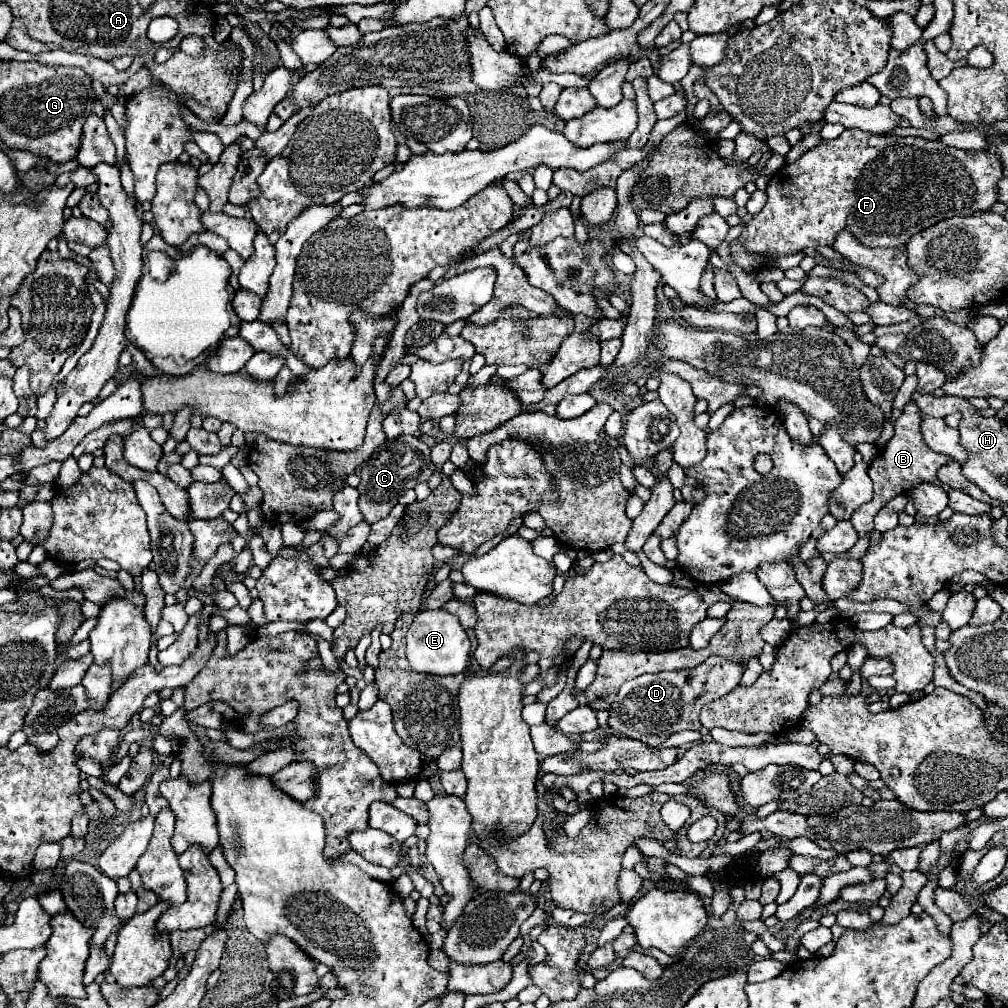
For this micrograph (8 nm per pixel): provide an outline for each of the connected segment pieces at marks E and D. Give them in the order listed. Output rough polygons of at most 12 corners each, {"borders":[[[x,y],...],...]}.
{"borders":[[[420,611],[406,633],[416,673],[458,675],[470,639],[456,615]],[[746,665],[694,669],[626,681],[608,727],[660,745],[700,729],[700,709],[738,687]]]}

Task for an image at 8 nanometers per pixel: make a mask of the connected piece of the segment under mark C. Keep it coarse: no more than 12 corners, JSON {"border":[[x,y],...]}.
{"border":[[388,439],[360,467],[360,511],[384,519],[428,481],[430,447]]}

